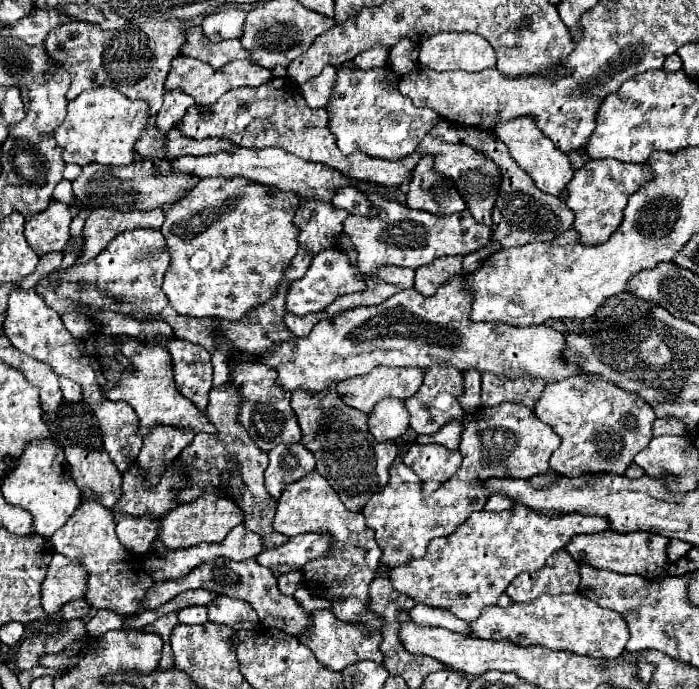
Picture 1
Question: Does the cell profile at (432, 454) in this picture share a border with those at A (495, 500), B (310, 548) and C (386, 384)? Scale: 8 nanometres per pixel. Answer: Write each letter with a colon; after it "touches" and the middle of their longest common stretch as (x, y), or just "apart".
A: apart
B: apart
C: apart

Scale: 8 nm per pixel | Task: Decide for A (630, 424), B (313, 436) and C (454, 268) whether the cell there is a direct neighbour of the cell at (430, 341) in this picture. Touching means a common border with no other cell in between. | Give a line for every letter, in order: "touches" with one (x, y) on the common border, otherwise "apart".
A: touches (564, 378)
B: touches (316, 392)
C: touches (438, 288)

